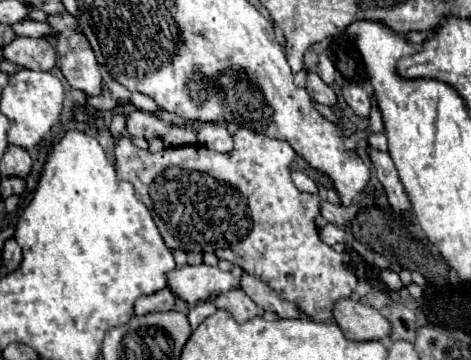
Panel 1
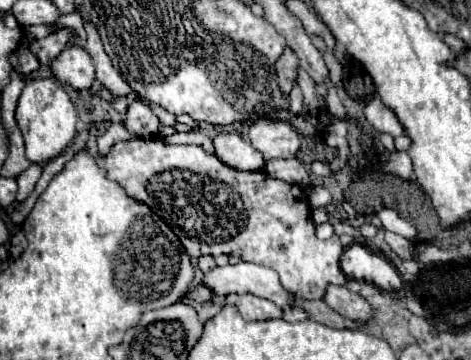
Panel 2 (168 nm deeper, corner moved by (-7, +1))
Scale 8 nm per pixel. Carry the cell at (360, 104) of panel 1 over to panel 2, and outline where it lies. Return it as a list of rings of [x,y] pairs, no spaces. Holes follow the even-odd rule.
[[[375,99],[371,103],[365,105],[365,119],[379,131],[379,133],[389,133],[393,137],[397,135],[405,135],[405,127],[401,125],[401,121],[397,119],[397,115],[383,105],[381,99]]]

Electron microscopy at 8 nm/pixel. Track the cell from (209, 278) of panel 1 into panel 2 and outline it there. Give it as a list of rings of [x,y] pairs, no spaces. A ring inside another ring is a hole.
[[[237,263],[237,265],[215,267],[213,271],[205,273],[203,283],[211,287],[213,293],[219,297],[225,297],[229,293],[251,293],[273,301],[281,309],[293,307],[297,299],[281,285],[279,275],[273,269],[257,263]]]

